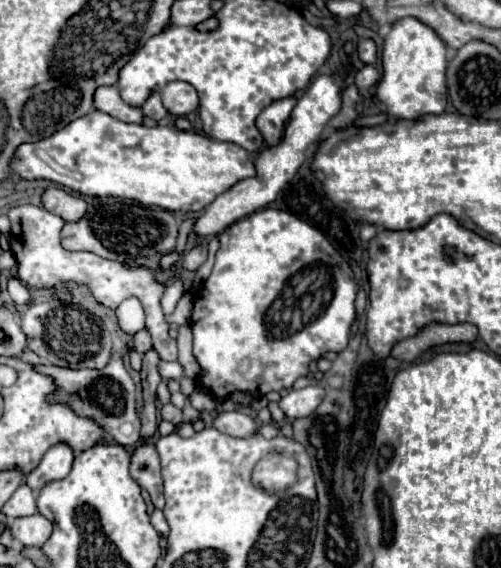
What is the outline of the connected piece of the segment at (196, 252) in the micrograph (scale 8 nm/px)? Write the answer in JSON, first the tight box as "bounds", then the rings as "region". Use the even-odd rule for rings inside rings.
{"bounds":[183,246,207,270],"region":[[[195,246],[183,256],[183,268],[185,270],[197,270],[207,260],[207,246]]]}

